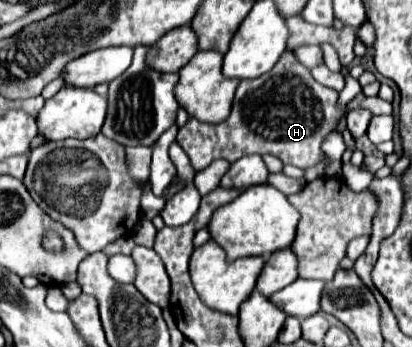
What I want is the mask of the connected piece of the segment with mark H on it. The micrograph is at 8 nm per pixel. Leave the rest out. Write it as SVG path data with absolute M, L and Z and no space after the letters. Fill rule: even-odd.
M286 51L270 73L240 81L232 113L226 121L212 125L188 117L178 131L178 145L188 155L195 172L220 157L234 163L252 153L272 153L280 157L284 165L306 169L322 159L320 145L344 115L344 111L336 109L336 99L338 91L314 81L310 71Z

